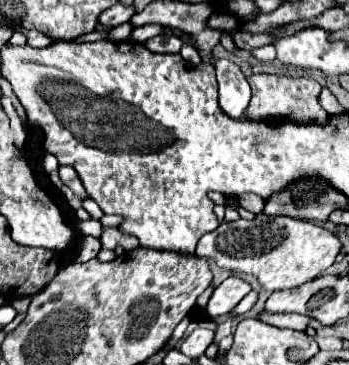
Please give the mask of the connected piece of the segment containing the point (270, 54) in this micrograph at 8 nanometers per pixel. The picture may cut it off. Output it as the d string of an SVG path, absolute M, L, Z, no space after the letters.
M264 45L264 47L258 47L258 49L252 49L250 51L258 61L274 61L276 57L276 51L272 45Z

